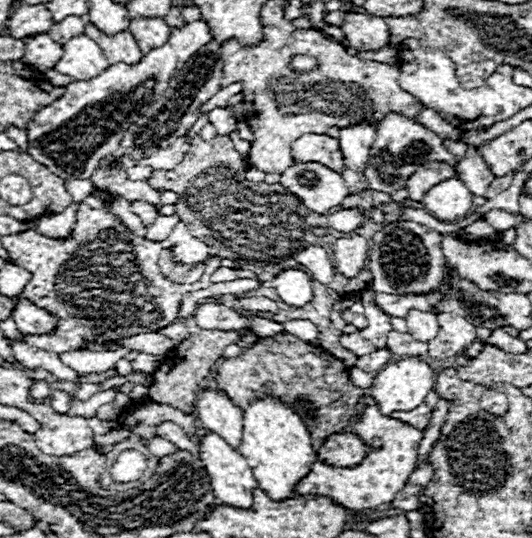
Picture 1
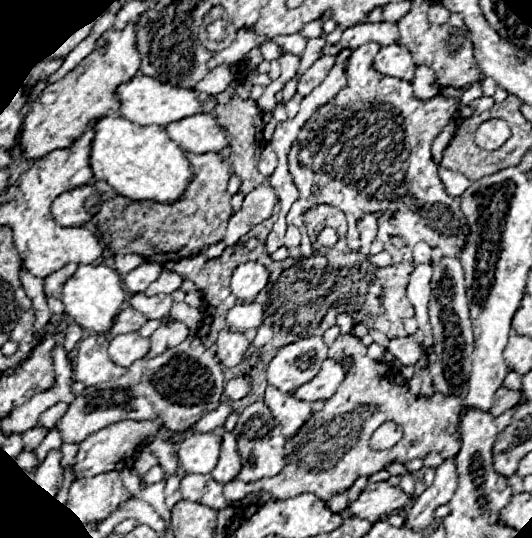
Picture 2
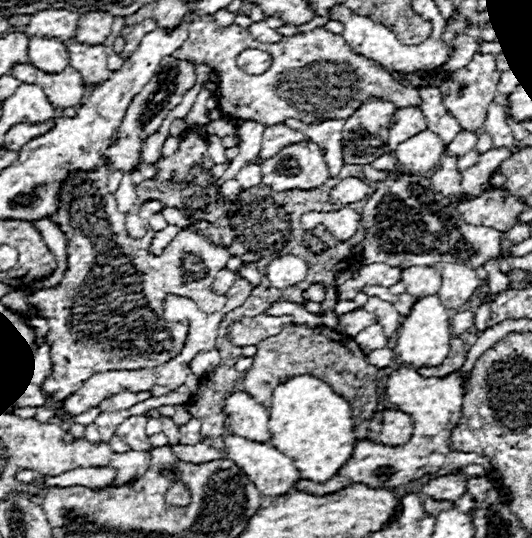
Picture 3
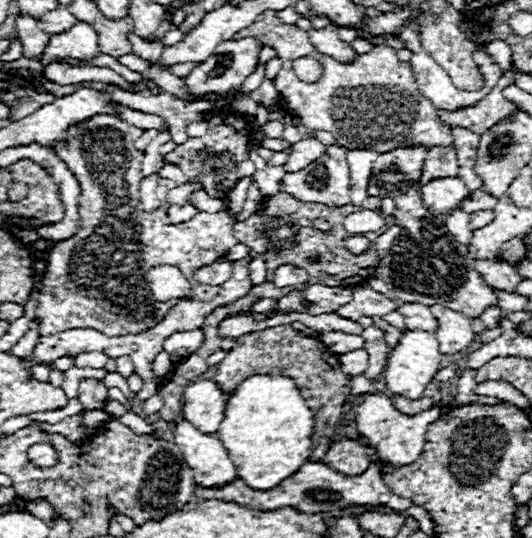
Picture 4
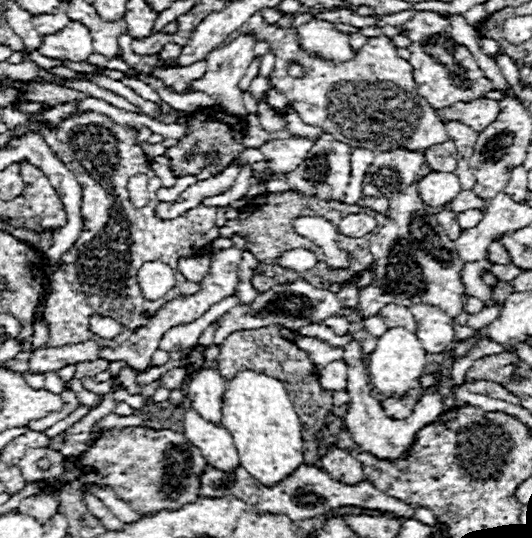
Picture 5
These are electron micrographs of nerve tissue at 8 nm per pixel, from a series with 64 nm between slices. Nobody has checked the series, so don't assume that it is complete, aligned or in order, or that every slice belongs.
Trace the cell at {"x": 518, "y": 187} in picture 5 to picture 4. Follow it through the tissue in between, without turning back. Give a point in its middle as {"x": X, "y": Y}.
{"x": 521, "y": 195}

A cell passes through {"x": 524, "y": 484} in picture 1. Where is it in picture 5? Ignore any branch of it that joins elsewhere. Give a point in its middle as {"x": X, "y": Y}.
{"x": 469, "y": 464}

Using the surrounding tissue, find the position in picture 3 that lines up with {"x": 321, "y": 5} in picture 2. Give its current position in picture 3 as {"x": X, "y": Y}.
{"x": 74, "y": 456}

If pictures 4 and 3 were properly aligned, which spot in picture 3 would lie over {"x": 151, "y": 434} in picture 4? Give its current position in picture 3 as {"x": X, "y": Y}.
{"x": 199, "y": 454}

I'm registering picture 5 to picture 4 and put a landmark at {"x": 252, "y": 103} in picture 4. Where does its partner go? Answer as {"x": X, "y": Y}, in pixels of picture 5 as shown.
{"x": 243, "y": 104}

